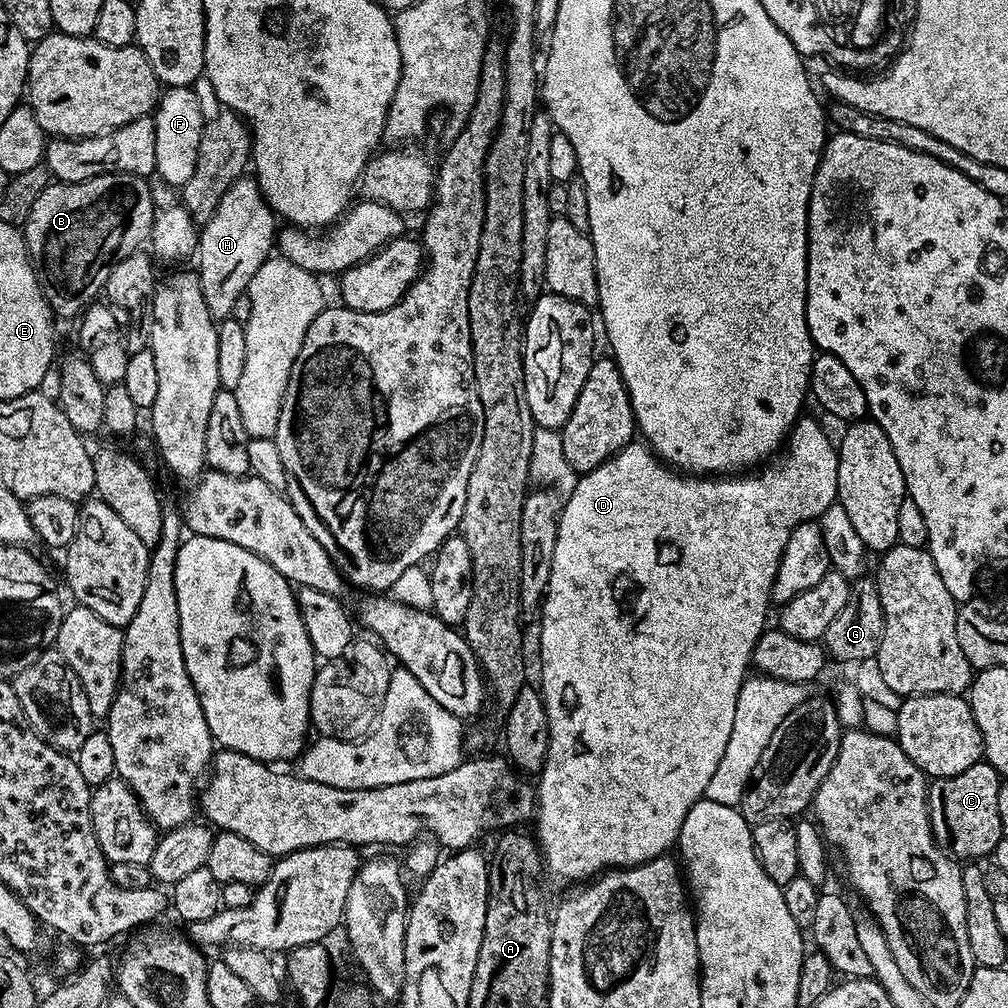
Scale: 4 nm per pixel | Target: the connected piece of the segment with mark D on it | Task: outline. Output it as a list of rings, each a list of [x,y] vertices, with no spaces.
[[[801,415],[792,427],[783,455],[743,478],[697,478],[692,474],[685,475],[665,464],[647,443],[633,442],[602,462],[602,466],[583,473],[577,479],[572,493],[563,501],[558,520],[558,538],[554,542],[554,558],[550,562],[548,591],[544,594],[544,602],[538,613],[538,687],[548,719],[548,749],[538,773],[540,781],[534,784],[534,836],[540,846],[543,867],[547,875],[549,872],[554,879],[572,884],[568,886],[576,886],[591,881],[605,870],[633,868],[636,864],[645,864],[665,855],[668,847],[671,844],[673,847],[679,841],[686,814],[690,814],[692,807],[704,799],[706,786],[730,739],[734,709],[738,706],[738,690],[749,675],[754,646],[769,623],[768,604],[773,603],[772,587],[780,559],[786,550],[786,542],[790,542],[794,526],[820,518],[831,504],[833,507],[837,503],[838,448],[834,440],[824,433],[823,426],[808,415]]]

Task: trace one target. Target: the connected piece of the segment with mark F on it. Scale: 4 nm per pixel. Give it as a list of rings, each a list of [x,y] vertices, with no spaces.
[[[190,86],[167,87],[161,93],[152,114],[155,122],[155,173],[176,188],[182,188],[194,174],[198,145],[206,119],[206,113],[203,112],[202,104],[194,91],[196,90]]]

